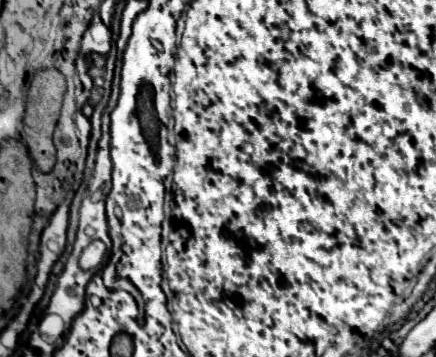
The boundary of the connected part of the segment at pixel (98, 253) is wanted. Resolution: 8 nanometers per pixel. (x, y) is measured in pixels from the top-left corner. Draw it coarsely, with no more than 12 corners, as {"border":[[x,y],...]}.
{"border":[[100,240],[84,248],[80,268],[92,270],[104,262],[106,246]]}

